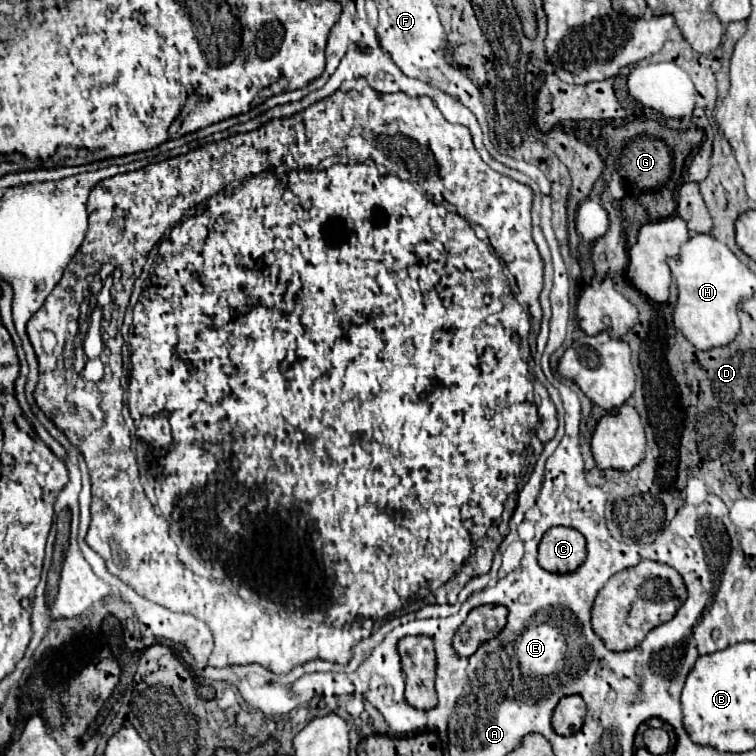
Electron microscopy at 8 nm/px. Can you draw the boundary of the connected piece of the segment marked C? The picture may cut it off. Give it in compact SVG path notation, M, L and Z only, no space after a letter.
M550 528L538 546L538 564L548 572L572 572L586 556L586 540L574 528Z

